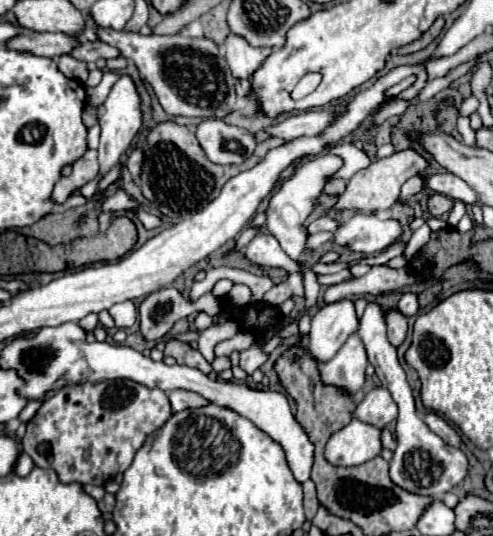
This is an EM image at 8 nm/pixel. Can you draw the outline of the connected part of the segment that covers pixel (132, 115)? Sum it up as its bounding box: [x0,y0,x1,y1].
[99,76,141,176]

